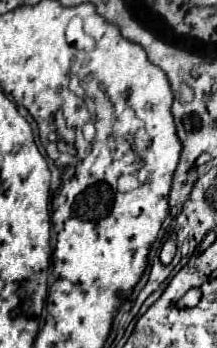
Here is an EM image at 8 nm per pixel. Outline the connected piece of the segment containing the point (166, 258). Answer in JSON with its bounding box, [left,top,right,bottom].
[161,239,177,265]

